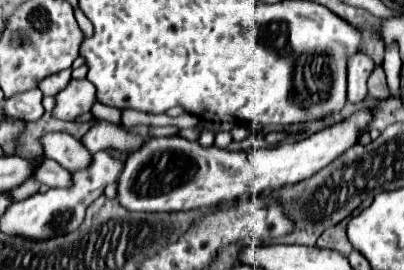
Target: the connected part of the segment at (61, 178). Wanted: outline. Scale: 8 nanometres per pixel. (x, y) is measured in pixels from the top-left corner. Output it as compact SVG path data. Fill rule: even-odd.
M46 158L42 160L42 164L36 170L36 180L40 184L46 184L48 188L64 188L64 186L72 186L72 174L62 168L58 162Z

